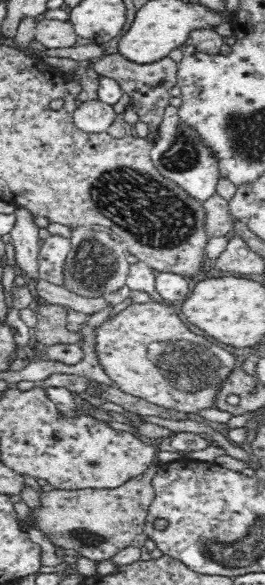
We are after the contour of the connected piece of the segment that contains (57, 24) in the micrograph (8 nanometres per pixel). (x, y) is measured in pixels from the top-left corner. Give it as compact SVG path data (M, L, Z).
M40 20L35 29L35 40L47 49L76 46L76 31L72 24L60 20Z

